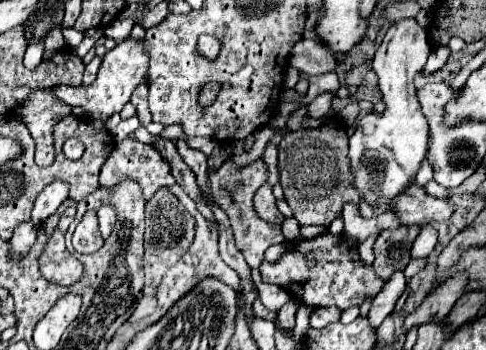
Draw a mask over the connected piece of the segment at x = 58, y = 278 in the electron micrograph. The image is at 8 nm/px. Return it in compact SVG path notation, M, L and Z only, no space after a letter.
M67 209L61 215L57 229L53 231L53 235L51 235L49 243L45 245L43 255L39 259L39 269L41 269L43 277L61 287L69 287L69 285L77 283L83 275L83 265L75 257L71 257L65 244L67 227L73 217L75 217L75 213L71 213L71 209Z

